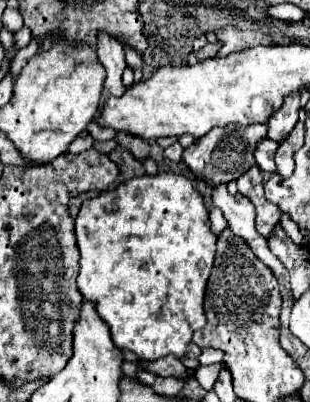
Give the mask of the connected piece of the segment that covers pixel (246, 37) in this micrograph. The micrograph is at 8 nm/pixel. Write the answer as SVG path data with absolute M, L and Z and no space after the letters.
M228 26L226 30L218 32L218 40L222 42L222 48L218 52L218 56L228 56L232 52L240 52L252 46L268 46L272 44L272 38L268 34L262 32L242 32L234 26Z

